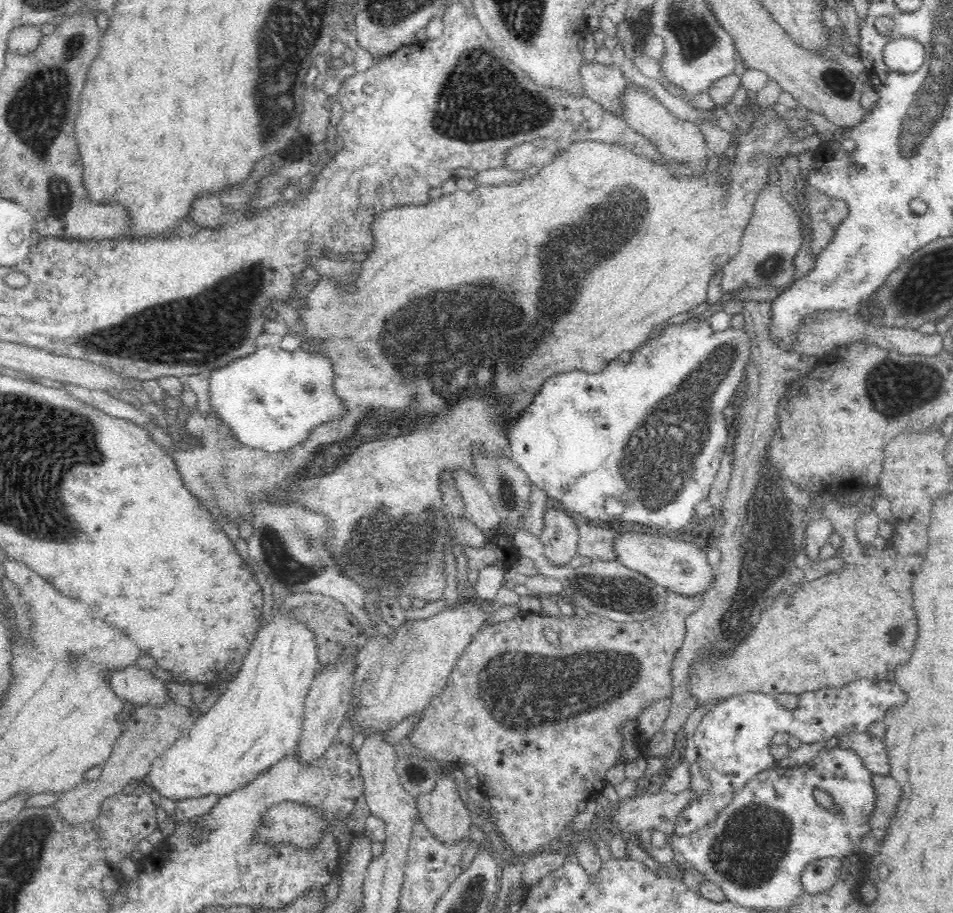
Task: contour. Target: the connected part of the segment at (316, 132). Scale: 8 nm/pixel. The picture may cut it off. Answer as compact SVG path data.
M306 90L298 135L305 138L307 148L322 145L326 140L330 126L330 106L330 97L323 90Z

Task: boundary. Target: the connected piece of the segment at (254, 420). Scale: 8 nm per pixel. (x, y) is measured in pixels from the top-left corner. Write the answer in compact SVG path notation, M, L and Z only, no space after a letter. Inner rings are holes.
M266 346L250 356L231 360L225 366L211 371L209 401L218 418L232 430L238 442L250 448L266 450L272 454L288 452L310 438L310 432L330 420L346 416L342 400L334 394L334 368L330 358L324 354L310 354L306 350L286 352L278 346ZM306 384L314 386L314 392L306 390Z

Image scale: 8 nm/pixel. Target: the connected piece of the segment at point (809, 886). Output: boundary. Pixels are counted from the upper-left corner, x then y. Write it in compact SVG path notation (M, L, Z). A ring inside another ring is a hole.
M834 857L809 862L802 874L804 891L816 894L830 890L840 878L842 863Z

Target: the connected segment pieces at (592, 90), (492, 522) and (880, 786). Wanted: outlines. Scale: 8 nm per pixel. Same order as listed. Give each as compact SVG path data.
M592 61L580 66L582 87L585 94L594 102L601 104L606 110L615 115L622 114L622 96L629 82L622 75L620 67L615 63L610 65Z
M466 470L454 471L453 477L464 501L464 516L476 524L484 534L492 534L492 528L498 528L502 520L488 491Z
M873 774L873 785L876 791L876 809L869 821L870 832L878 842L884 840L886 828L890 826L896 806L900 800L900 783L891 775Z

